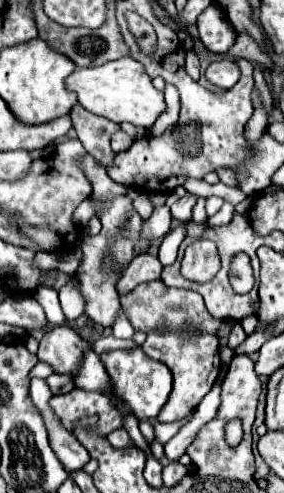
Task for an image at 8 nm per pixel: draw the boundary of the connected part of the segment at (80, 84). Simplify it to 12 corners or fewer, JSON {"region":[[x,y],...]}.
{"region":[[128,56],[76,68],[66,86],[86,110],[152,128],[164,94]]}

